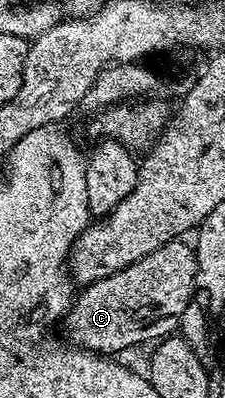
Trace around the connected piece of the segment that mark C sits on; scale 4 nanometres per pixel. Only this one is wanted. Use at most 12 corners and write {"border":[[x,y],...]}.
{"border":[[190,244],[86,286],[66,340],[116,355],[180,328]]}

